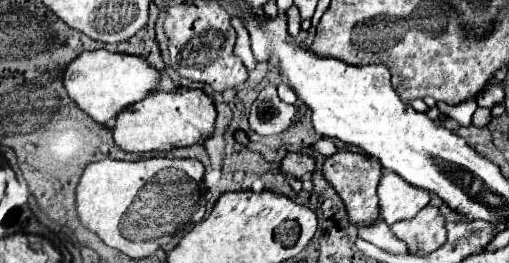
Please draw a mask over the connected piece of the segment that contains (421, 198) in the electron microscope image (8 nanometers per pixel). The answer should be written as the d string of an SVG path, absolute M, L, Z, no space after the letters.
M389 172L381 178L377 194L379 194L381 218L387 224L413 218L431 200L431 194L427 194L427 190L419 190L409 182L403 182L403 178L399 178L399 174L395 172Z

